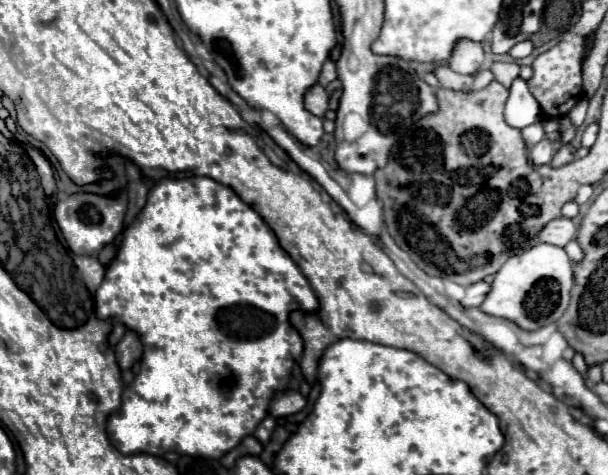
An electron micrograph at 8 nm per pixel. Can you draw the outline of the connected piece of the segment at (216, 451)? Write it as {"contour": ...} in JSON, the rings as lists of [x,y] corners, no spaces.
{"contour":[[[184,177],[184,179],[162,179],[156,181],[150,191],[146,205],[140,209],[140,213],[134,217],[134,221],[122,229],[122,239],[116,251],[116,257],[110,265],[106,265],[104,281],[96,291],[96,317],[98,319],[110,319],[114,323],[122,323],[126,329],[134,331],[144,347],[142,353],[142,367],[132,385],[122,393],[122,405],[112,419],[108,419],[108,435],[112,439],[112,445],[122,455],[132,453],[150,453],[156,457],[162,457],[168,451],[178,451],[186,455],[198,455],[208,459],[218,459],[230,449],[234,449],[242,437],[252,435],[256,429],[256,423],[268,415],[268,401],[270,397],[284,389],[290,377],[290,369],[294,361],[302,355],[302,335],[300,331],[290,323],[290,313],[302,311],[302,313],[316,313],[318,311],[318,299],[310,287],[310,283],[304,279],[302,271],[292,263],[290,255],[280,247],[274,231],[264,223],[264,219],[248,207],[230,187],[216,183],[208,177]]]}

